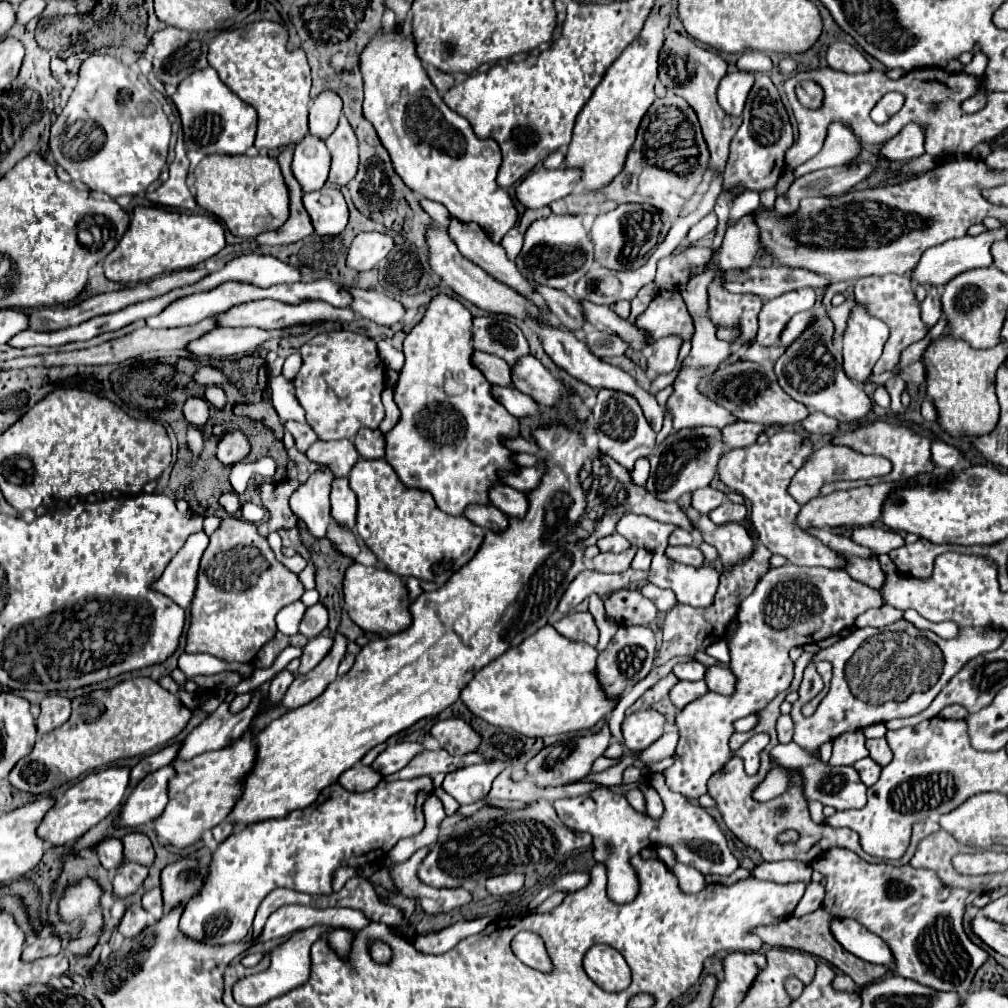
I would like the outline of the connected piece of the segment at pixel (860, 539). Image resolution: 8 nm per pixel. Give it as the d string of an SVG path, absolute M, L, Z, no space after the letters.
M862 526L852 532L852 540L860 546L870 548L874 554L888 554L890 550L904 546L902 534L886 528L874 528L874 526Z

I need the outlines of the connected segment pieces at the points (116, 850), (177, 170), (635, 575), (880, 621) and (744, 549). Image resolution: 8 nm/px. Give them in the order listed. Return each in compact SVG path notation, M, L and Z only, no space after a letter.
M104 836L104 838L94 846L94 850L98 852L100 864L102 864L106 870L114 870L114 868L118 868L118 866L124 862L120 838Z
M176 146L176 158L170 164L170 178L154 192L148 192L146 198L150 202L166 206L166 208L196 210L196 200L186 184L188 166L190 166L190 162L186 158L186 150L182 146Z
M586 568L586 572L578 574L574 578L574 582L570 584L570 588L564 592L560 604L558 604L558 612L560 614L568 614L572 612L582 600L590 598L592 594L596 596L606 596L614 590L626 588L632 582L640 582L640 580L648 580L650 572L644 570L632 570L628 568L626 572L620 574L604 574L604 572L596 572L592 568Z
M884 604L882 608L876 608L876 610L868 610L864 612L862 616L858 616L856 620L856 628L866 628L866 626L874 626L874 628L884 628L892 622L898 622L902 620L904 612L898 610L898 608L890 608L888 604Z
M706 514L694 520L696 532L702 534L702 538L712 544L722 560L722 568L732 568L738 560L744 560L750 554L750 548L754 546L752 536L746 532L742 524L722 524L716 526L710 522Z

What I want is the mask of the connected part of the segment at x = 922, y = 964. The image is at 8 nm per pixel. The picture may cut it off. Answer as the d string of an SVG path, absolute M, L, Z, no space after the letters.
M834 846L824 852L818 860L810 864L814 870L822 872L826 878L826 898L822 908L830 912L834 918L852 918L864 928L870 928L876 936L880 936L892 956L894 966L892 974L914 980L938 992L958 992L964 996L972 984L976 970L986 962L988 954L978 948L962 930L962 914L964 914L964 900L968 896L962 888L946 888L938 880L938 876L930 870L918 870L910 864L904 866L890 866L890 864L870 864L862 860L858 854L850 852L848 848Z

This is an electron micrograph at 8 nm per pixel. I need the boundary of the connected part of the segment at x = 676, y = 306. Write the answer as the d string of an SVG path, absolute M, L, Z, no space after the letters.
M676 294L672 300L654 298L646 312L638 316L636 324L650 336L650 344L670 334L678 334L684 340L688 340L694 334L692 316L688 314L680 294Z

